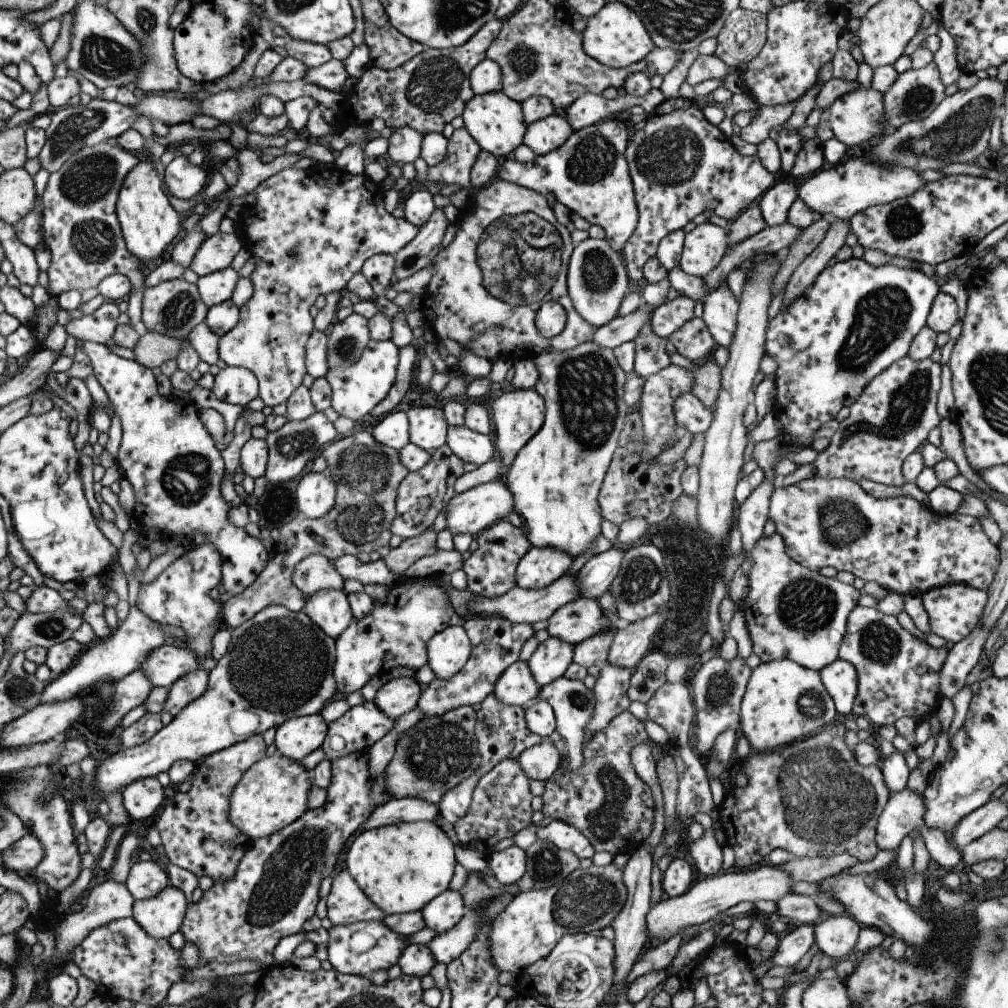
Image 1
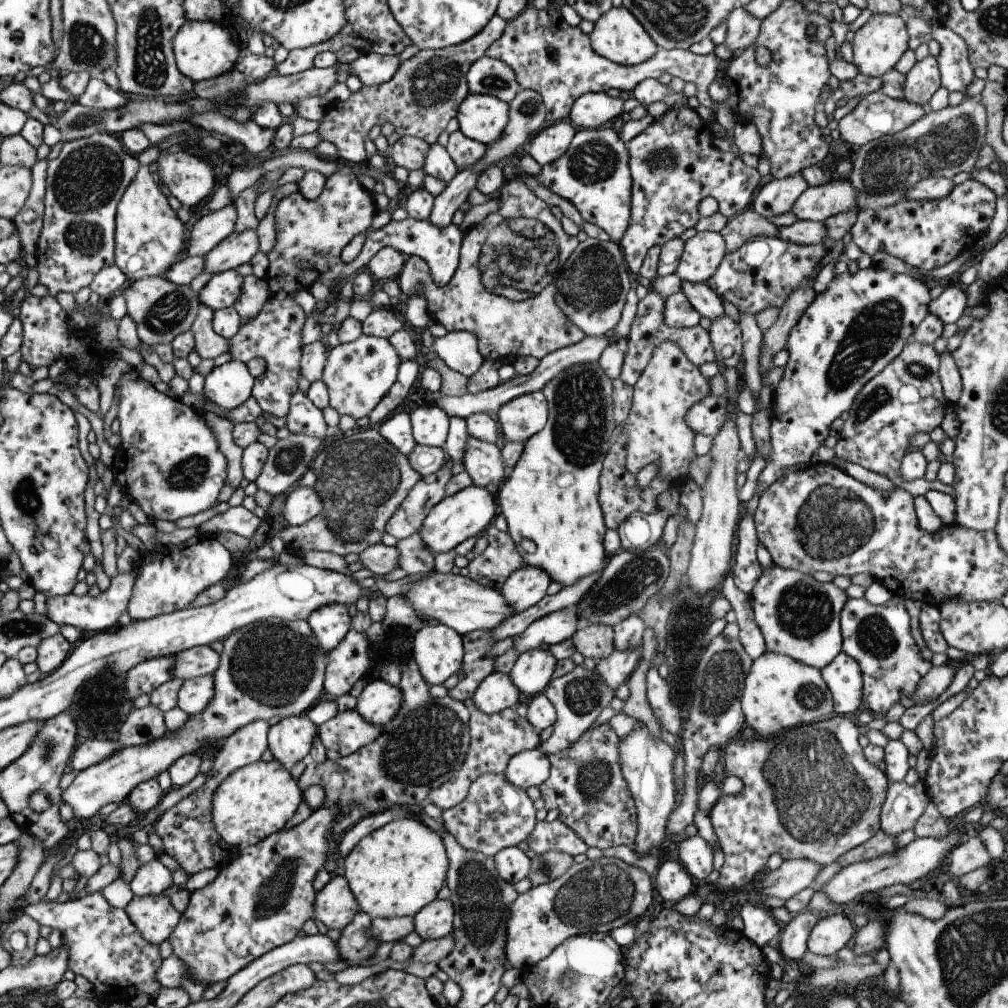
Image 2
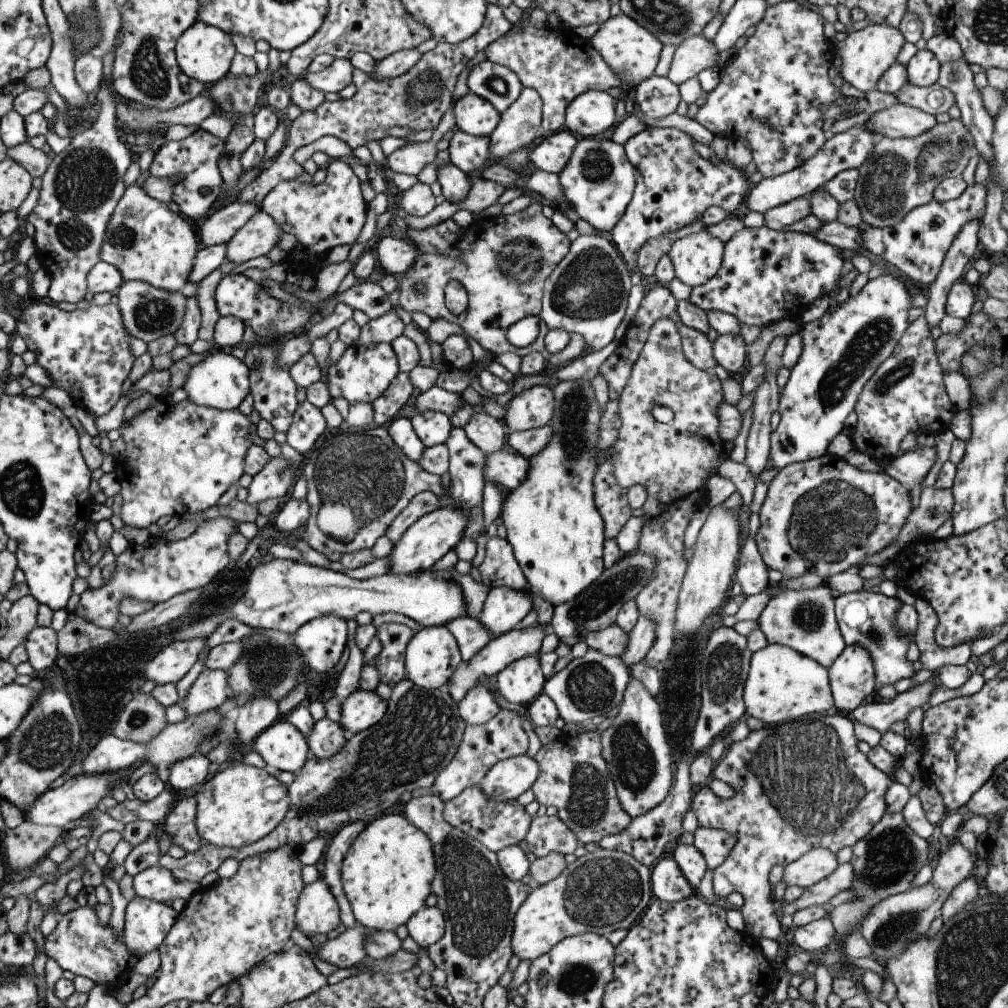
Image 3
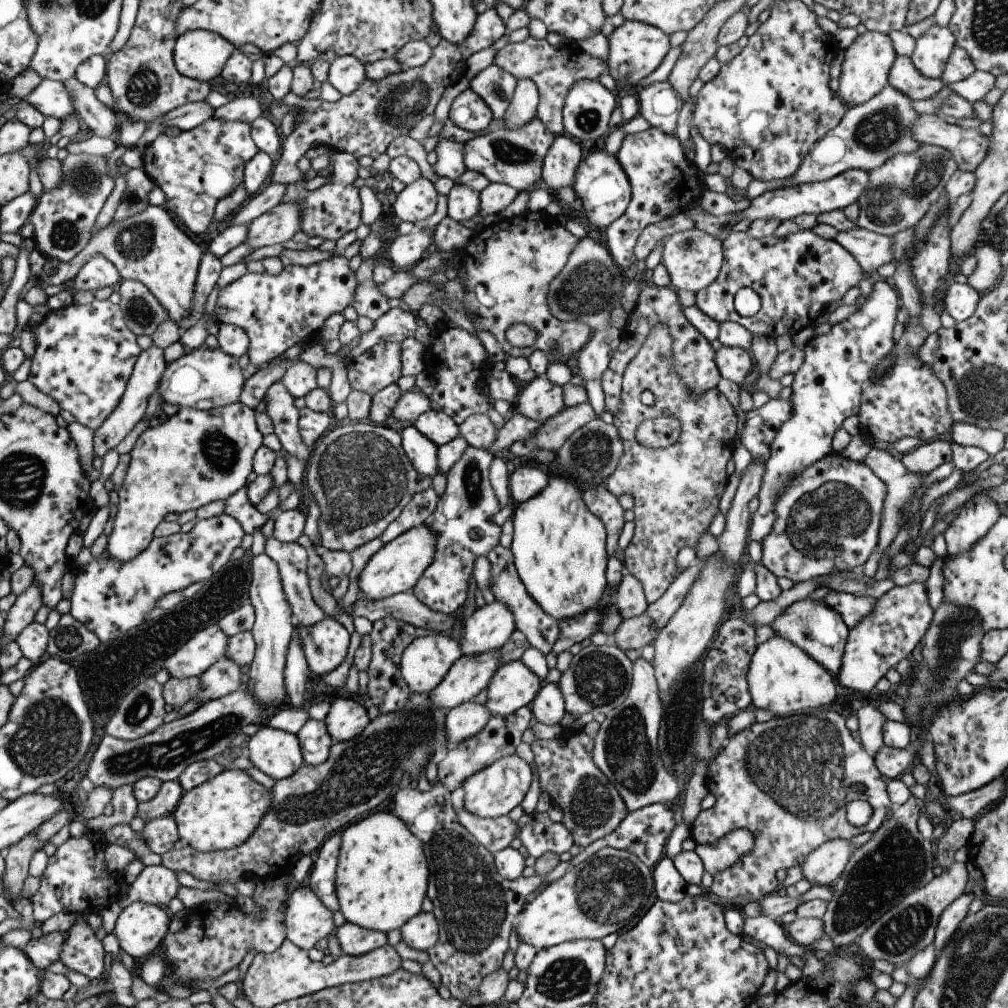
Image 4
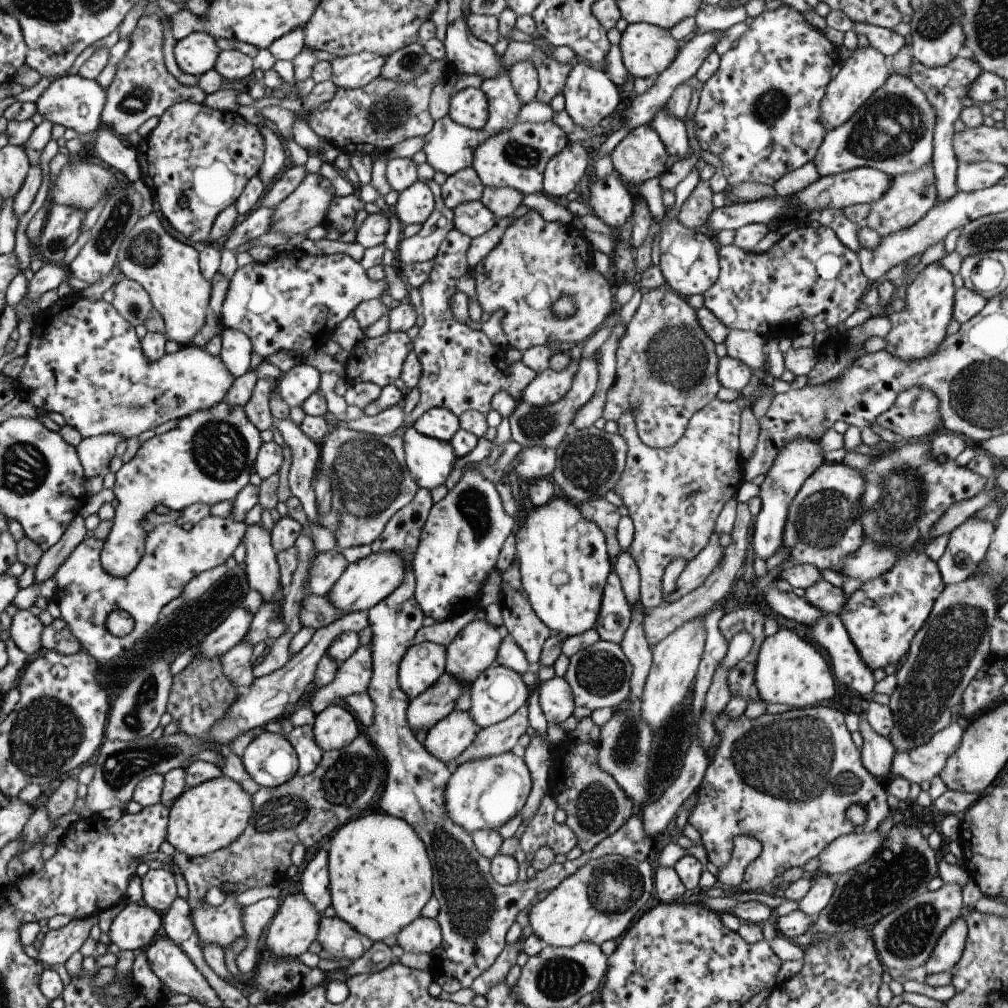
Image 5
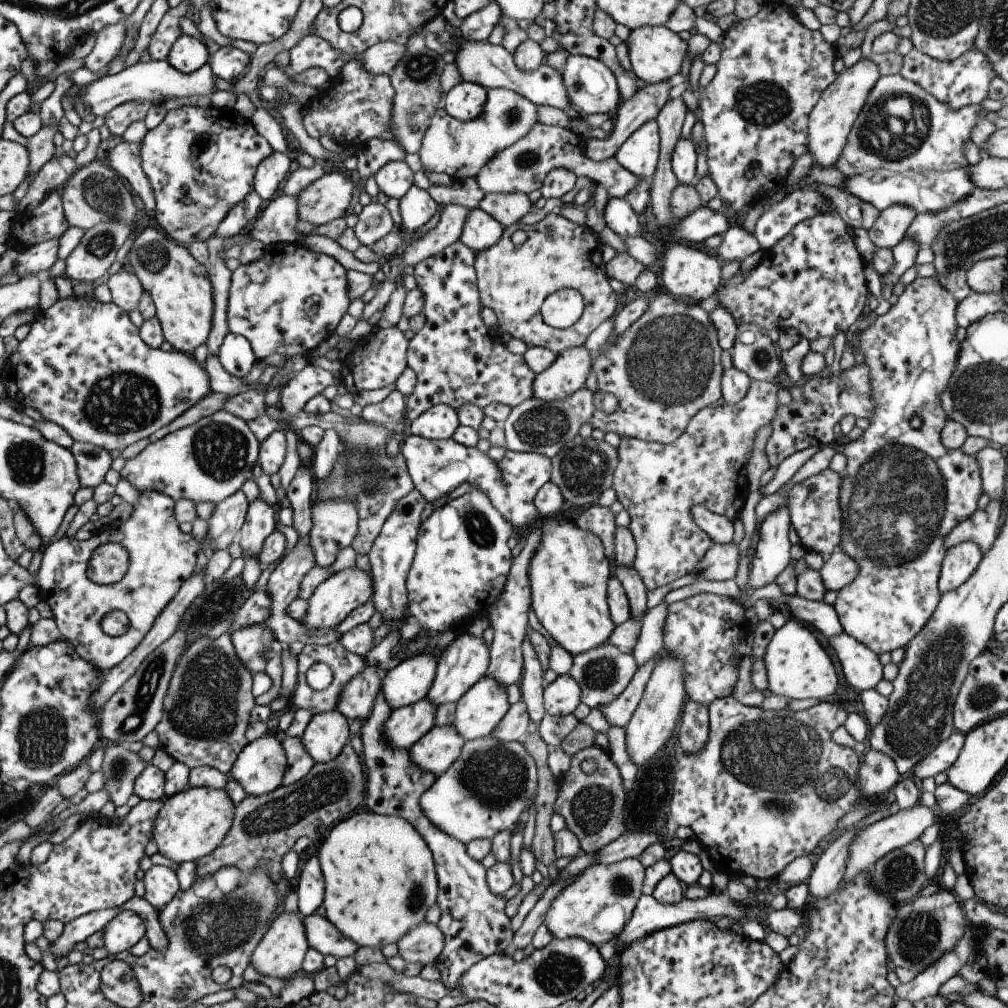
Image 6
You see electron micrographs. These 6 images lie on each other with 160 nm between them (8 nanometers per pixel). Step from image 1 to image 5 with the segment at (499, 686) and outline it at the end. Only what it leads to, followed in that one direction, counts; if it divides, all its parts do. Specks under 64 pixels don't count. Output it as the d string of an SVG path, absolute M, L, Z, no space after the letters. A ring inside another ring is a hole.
M451 711L426 732L423 748L442 763L459 756L479 728L467 711Z

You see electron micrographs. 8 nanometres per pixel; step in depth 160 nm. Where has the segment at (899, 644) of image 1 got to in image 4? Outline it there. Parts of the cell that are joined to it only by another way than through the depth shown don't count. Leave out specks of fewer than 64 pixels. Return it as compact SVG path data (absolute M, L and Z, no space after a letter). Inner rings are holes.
M833 590L821 600L839 613L848 629L852 629L858 621L871 614L876 602L872 596L856 597Z

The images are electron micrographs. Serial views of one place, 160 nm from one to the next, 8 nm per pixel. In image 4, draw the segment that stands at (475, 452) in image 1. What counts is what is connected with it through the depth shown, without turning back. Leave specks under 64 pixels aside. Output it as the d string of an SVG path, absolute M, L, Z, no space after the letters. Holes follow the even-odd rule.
M519 465L508 473L508 489L511 503L516 505L535 496L547 484L547 475L537 466Z

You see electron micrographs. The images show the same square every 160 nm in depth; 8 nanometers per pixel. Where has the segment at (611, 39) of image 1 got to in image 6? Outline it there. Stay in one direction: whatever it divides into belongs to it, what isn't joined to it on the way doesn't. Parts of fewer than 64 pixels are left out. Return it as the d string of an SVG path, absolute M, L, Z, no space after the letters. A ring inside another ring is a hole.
M665 25L645 26L631 29L624 40L627 48L631 72L635 78L647 84L676 80L680 74L682 60L686 56L686 42Z

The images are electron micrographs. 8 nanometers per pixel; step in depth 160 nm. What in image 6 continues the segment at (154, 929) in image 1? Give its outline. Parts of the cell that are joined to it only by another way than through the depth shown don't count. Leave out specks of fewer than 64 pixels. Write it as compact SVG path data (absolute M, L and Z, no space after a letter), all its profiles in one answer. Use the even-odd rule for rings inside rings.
M122 910L103 928L103 946L108 954L128 951L144 936L144 930L144 922L136 912Z

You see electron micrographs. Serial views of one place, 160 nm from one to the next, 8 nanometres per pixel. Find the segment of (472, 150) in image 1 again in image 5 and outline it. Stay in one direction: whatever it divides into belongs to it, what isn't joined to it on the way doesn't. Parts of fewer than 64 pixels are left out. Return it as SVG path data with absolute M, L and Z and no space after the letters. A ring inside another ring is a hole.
M553 122L515 123L511 128L491 135L473 151L470 167L485 187L509 187L522 195L541 192L546 162L566 146L568 140Z

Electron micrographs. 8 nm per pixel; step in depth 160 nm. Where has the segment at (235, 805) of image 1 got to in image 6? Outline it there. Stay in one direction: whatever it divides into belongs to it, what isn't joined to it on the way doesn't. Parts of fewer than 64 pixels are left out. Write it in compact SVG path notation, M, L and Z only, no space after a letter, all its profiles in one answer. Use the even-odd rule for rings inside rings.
M188 787L164 798L154 820L153 842L160 854L175 864L195 862L215 850L232 825L235 807L224 789Z

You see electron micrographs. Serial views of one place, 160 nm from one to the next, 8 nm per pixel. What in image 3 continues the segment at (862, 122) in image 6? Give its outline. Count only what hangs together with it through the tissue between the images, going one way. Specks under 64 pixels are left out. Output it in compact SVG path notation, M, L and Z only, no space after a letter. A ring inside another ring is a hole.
M855 125L845 132L833 135L823 143L823 146L806 161L803 161L797 168L774 177L762 178L753 186L743 204L749 211L757 211L762 215L769 209L785 204L793 199L812 193L818 186L831 180L839 172L847 169L859 168L859 165L868 157L875 140L875 135L868 127Z

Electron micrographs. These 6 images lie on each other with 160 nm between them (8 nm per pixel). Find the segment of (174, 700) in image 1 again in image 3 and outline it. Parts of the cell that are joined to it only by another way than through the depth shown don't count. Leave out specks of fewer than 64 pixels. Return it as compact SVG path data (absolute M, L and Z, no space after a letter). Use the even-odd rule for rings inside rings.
M203 668L178 704L186 716L197 716L221 706L227 697L226 672Z

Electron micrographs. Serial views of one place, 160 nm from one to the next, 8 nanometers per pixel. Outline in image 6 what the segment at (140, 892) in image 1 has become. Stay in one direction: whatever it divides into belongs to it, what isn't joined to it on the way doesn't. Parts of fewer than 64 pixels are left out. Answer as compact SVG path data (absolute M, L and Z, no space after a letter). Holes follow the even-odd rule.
M151 865L142 878L142 896L154 909L163 908L177 894L176 872L164 866Z

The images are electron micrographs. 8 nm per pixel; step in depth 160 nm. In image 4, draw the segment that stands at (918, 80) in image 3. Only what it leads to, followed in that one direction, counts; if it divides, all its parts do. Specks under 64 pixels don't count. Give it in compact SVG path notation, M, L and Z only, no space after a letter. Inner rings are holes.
M934 24L920 38L915 39L910 56L915 70L925 78L940 78L954 42L955 37L948 27Z

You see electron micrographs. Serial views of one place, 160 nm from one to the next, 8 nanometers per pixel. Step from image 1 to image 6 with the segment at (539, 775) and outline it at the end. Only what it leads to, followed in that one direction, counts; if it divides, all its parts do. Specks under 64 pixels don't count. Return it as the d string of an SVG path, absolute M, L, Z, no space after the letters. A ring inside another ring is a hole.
M491 736L465 741L459 756L419 797L421 812L433 826L466 845L473 839L494 837L498 832L512 829L526 808L526 802L536 794L536 766L529 753L517 741L501 742Z

